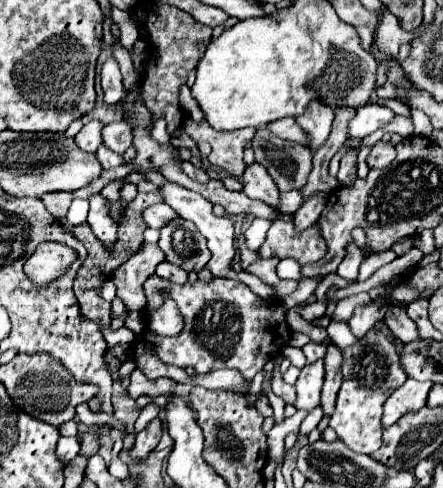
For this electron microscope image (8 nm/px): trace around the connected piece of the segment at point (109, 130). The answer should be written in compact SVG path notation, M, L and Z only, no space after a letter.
M123 120L105 124L101 130L101 138L103 138L103 144L117 154L123 154L133 144L133 136L129 134L129 126L125 126Z

